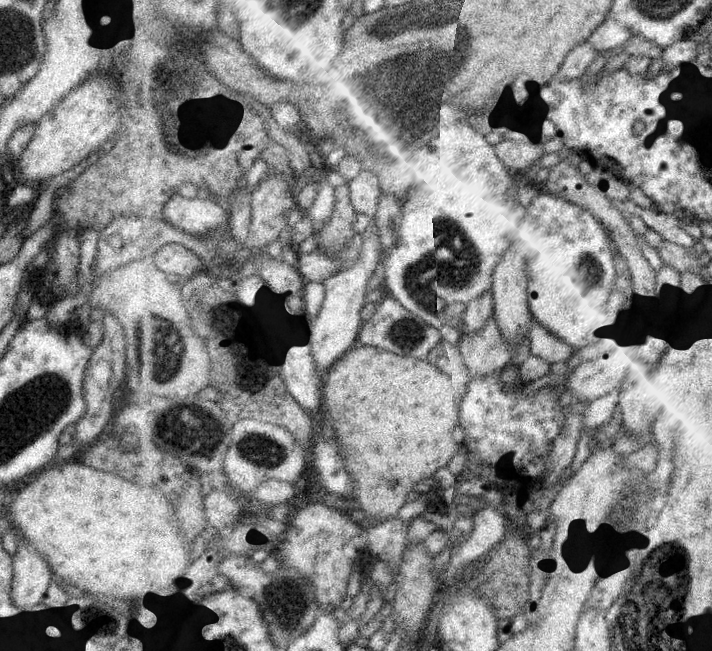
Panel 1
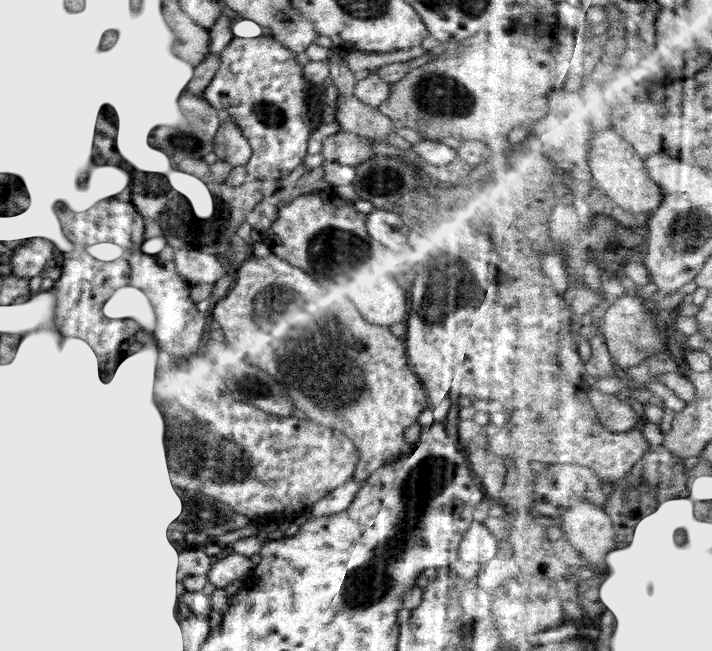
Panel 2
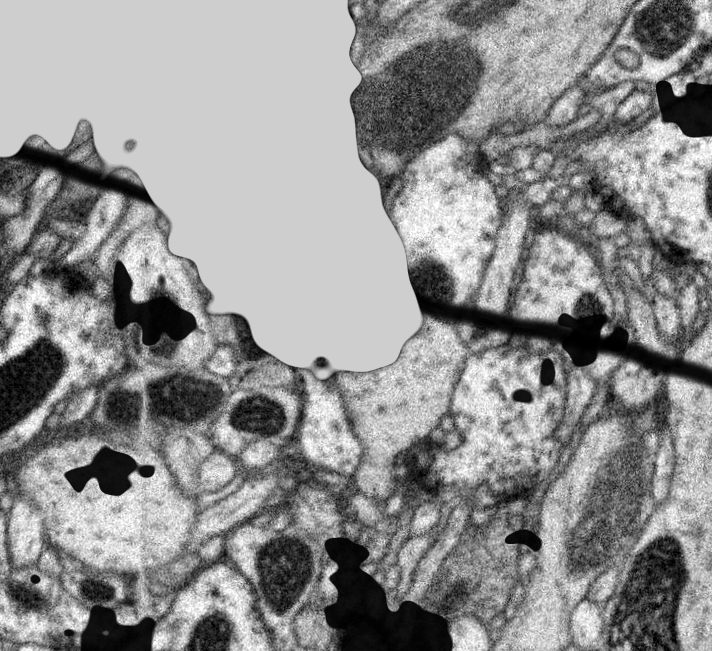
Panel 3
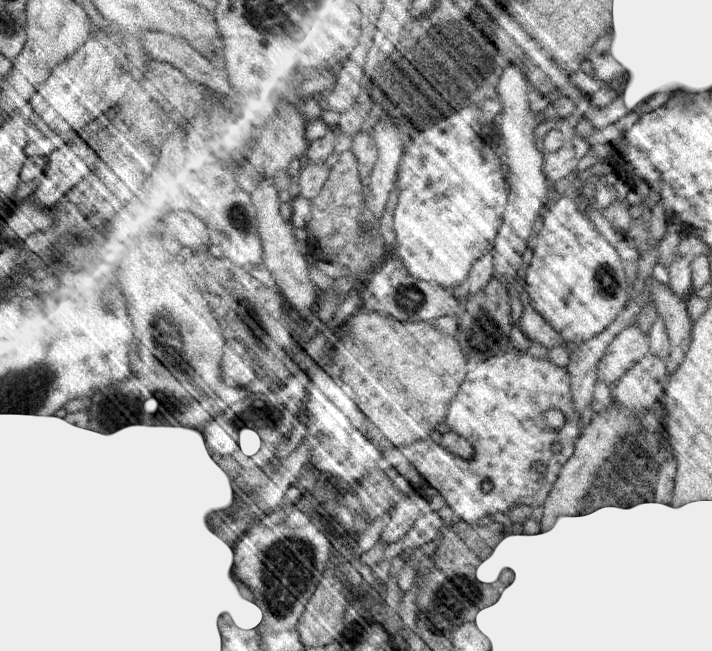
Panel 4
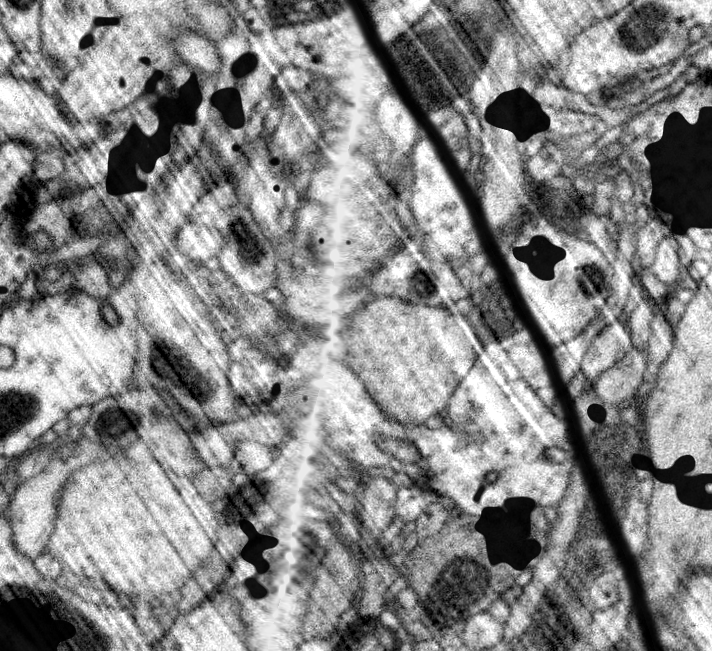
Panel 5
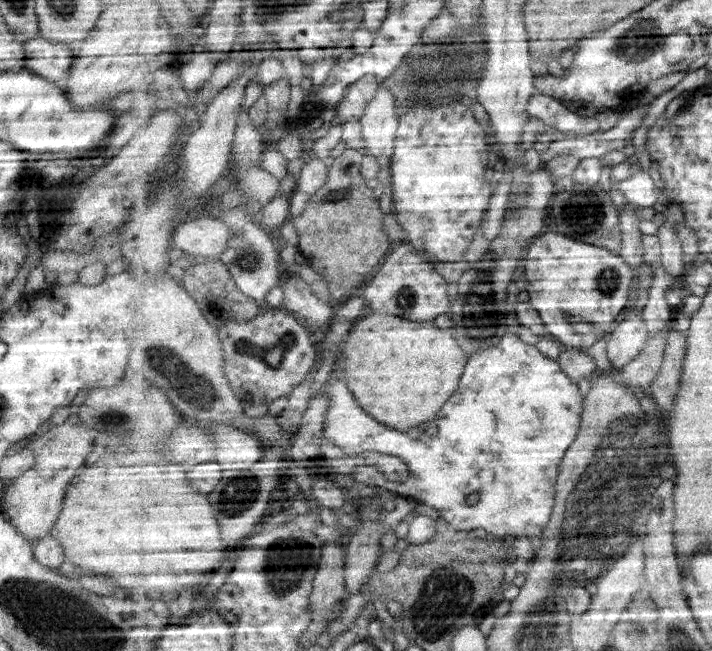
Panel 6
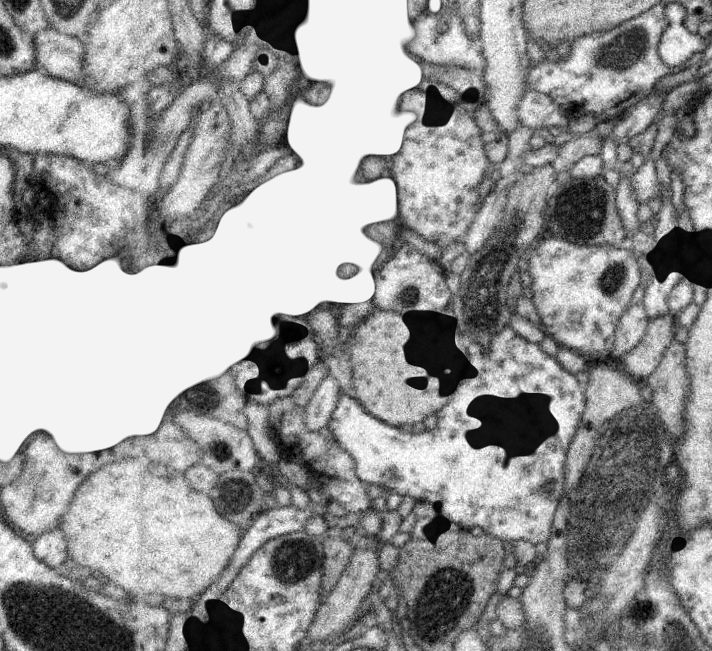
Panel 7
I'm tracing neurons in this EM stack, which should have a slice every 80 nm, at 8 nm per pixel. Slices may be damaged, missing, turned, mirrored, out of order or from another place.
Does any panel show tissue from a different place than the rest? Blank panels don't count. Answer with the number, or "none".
2

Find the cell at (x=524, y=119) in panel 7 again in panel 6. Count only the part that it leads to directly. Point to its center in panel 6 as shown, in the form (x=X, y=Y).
(x=542, y=107)

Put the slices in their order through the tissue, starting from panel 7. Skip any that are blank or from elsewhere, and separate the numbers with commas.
7, 6, 5, 4, 3, 1

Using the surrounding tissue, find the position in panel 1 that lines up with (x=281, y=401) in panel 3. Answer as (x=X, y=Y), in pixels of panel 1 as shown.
(x=284, y=432)

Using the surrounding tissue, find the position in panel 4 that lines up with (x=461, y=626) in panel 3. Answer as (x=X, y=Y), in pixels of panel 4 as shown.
(x=465, y=625)

